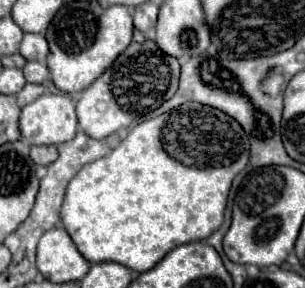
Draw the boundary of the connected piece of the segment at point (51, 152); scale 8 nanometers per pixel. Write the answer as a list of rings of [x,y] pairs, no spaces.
[[[44,145],[44,147],[32,147],[30,157],[36,165],[50,165],[52,161],[56,161],[58,151],[54,145]]]

